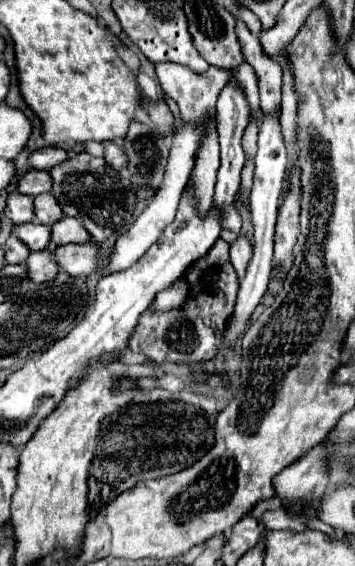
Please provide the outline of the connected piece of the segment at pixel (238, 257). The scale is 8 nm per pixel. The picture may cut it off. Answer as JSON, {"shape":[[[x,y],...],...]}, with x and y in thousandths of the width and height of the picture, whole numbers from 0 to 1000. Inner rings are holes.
{"shape":[[[670,415],[670,422],[648,436],[648,461],[654,461],[670,489],[687,486],[704,451],[710,451],[710,426],[693,415]]]}

